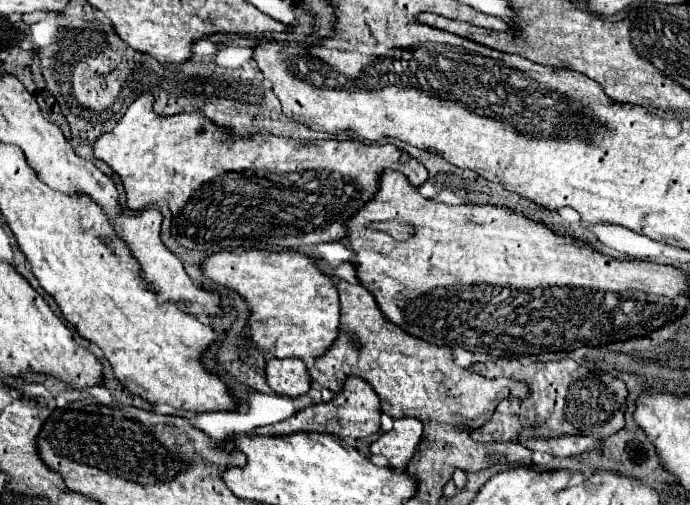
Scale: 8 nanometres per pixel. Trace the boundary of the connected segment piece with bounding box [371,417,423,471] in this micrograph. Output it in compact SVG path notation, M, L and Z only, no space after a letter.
M415 417L395 419L393 429L389 433L383 433L377 441L371 443L371 453L387 457L391 467L403 471L417 451L421 433L423 423L419 419Z

